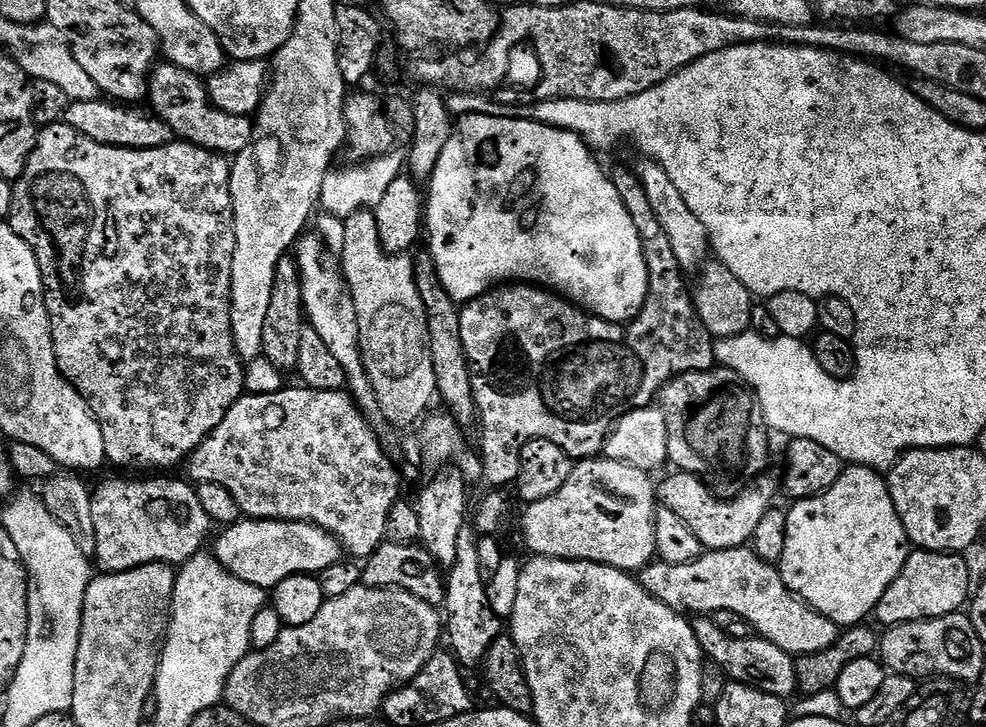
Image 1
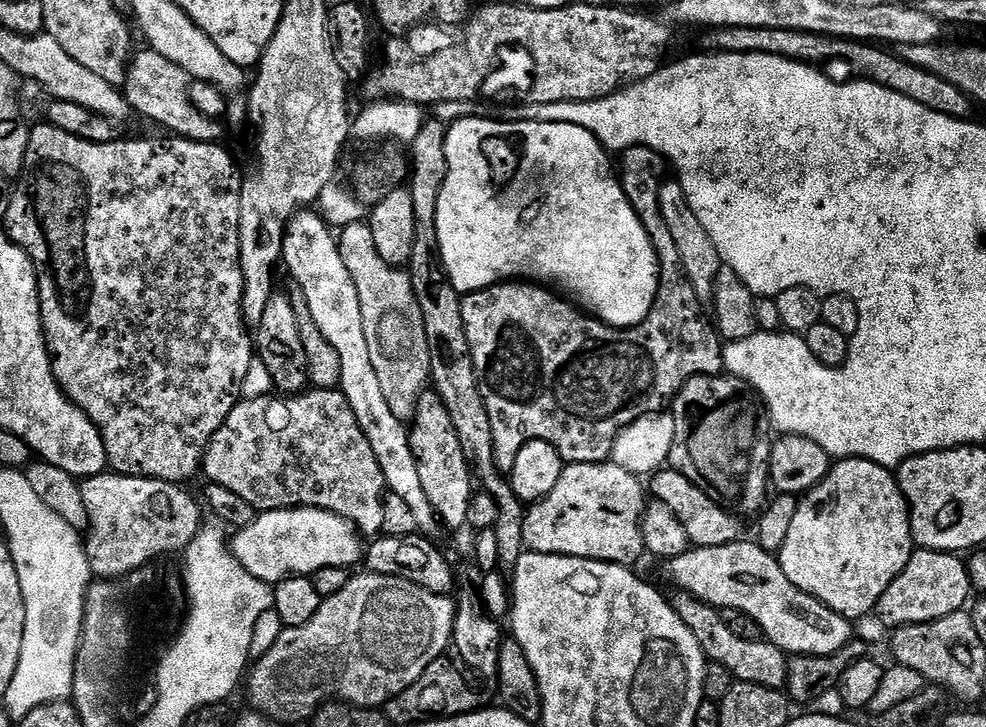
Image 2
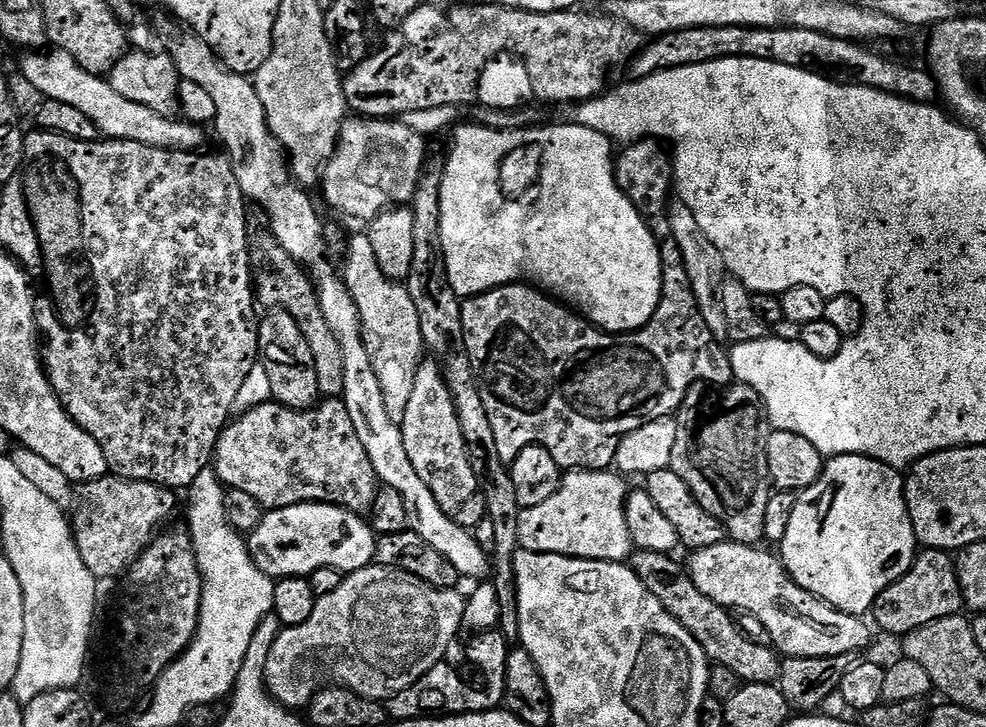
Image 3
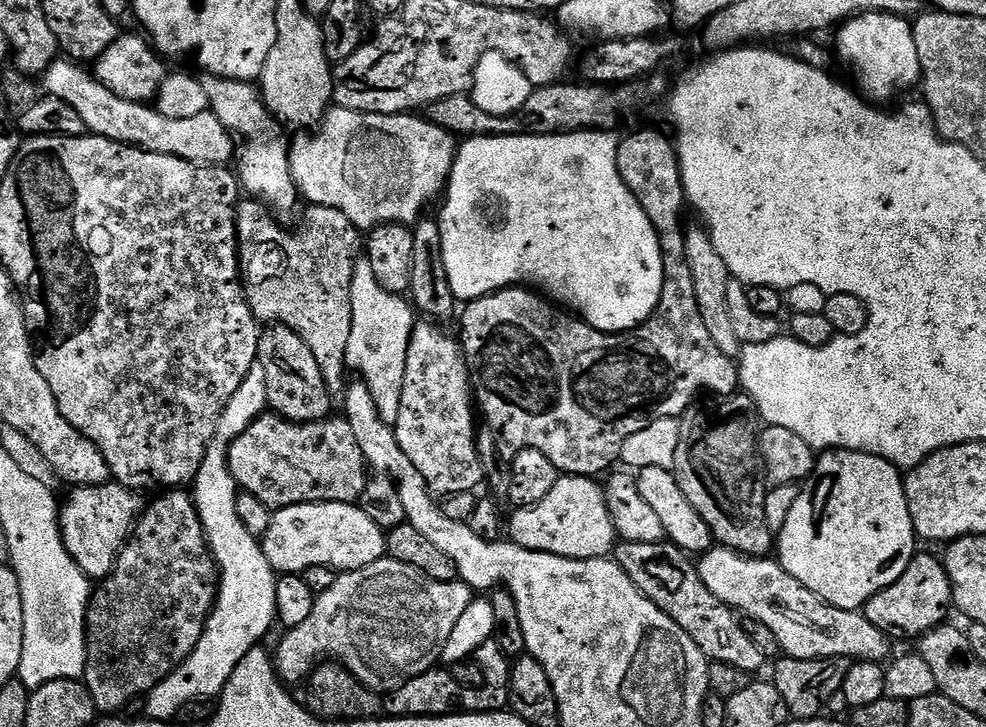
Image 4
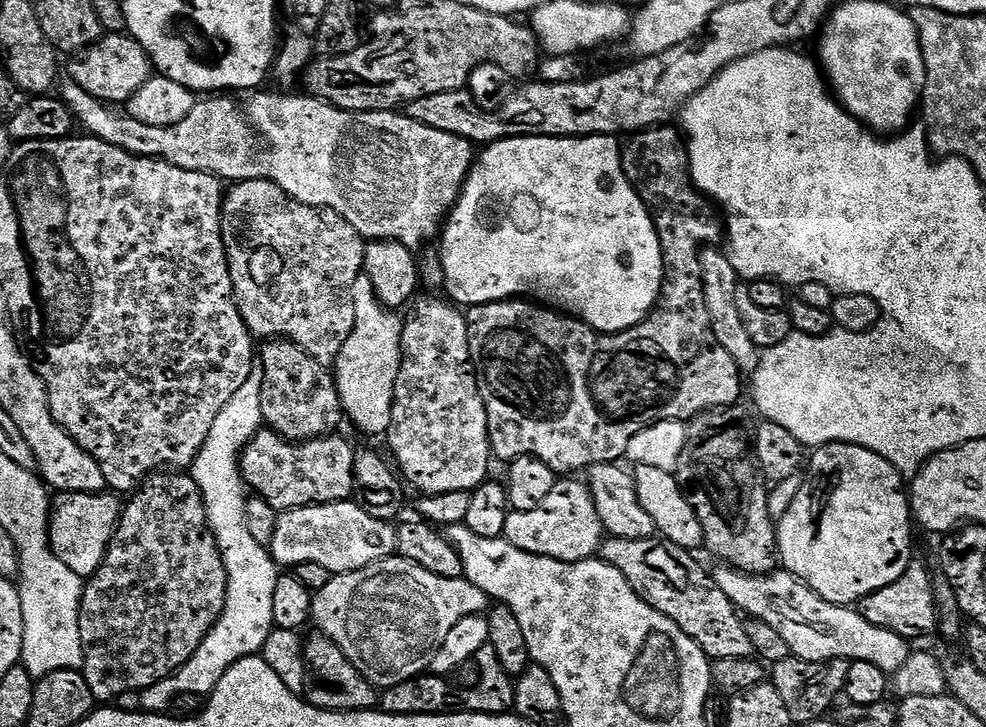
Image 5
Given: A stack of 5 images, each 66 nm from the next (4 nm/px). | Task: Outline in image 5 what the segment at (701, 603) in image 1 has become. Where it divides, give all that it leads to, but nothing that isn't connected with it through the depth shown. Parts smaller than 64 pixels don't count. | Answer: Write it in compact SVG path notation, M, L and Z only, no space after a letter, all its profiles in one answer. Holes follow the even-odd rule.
M720 566L720 569L714 572L714 579L718 590L722 590L722 594L726 594L726 598L730 598L733 606L745 617L753 616L774 626L774 630L778 630L778 634L782 634L782 639L786 641L788 651L793 656L810 662L861 660L862 662L871 662L873 666L878 666L878 670L889 674L896 672L898 666L902 666L902 662L906 662L910 645L905 637L894 634L890 630L882 630L882 626L874 626L874 622L866 622L866 618L862 618L862 614L855 607L826 602L819 594L807 588L802 581L797 580L787 570L769 572L767 576L751 576L745 572L737 572L734 568Z

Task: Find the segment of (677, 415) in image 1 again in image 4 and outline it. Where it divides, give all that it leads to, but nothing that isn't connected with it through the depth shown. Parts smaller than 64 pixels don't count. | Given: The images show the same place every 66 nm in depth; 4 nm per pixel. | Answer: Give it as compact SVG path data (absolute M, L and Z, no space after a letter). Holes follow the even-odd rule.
M733 394L719 398L704 398L693 402L679 417L680 437L678 451L674 454L674 466L670 471L676 475L682 494L686 494L690 506L702 514L702 522L710 526L712 539L721 548L739 552L741 556L764 558L774 548L774 533L766 526L766 483L764 464L760 460L760 411L746 394Z

